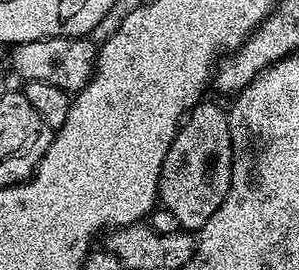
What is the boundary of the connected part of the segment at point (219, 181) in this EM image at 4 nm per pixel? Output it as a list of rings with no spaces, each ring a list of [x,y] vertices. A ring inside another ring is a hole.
[[[204,100],[182,119],[173,144],[163,161],[159,177],[159,202],[162,209],[177,216],[180,227],[198,232],[221,208],[231,187],[233,176],[233,144],[229,136],[227,110],[217,103]]]

